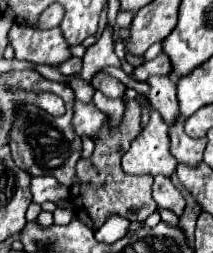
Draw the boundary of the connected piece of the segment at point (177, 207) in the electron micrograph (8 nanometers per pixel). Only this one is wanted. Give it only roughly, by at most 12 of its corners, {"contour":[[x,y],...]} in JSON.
{"contour":[[155,176],[153,200],[177,216],[185,208],[169,176]]}

